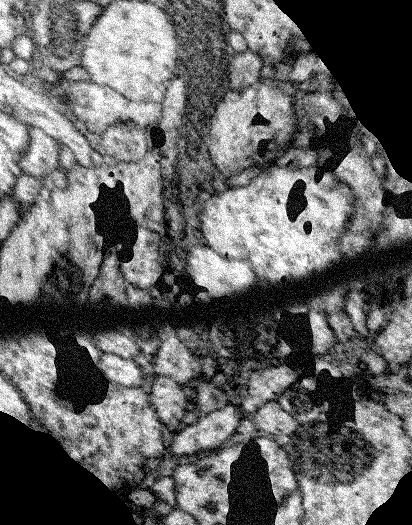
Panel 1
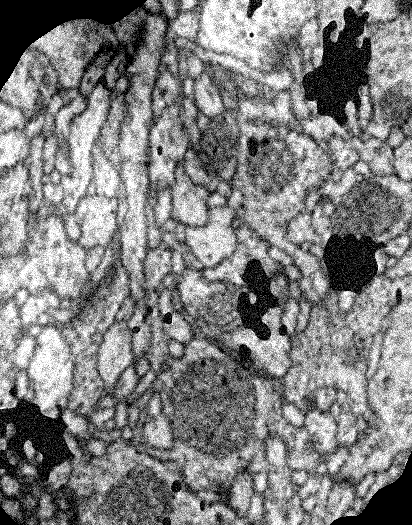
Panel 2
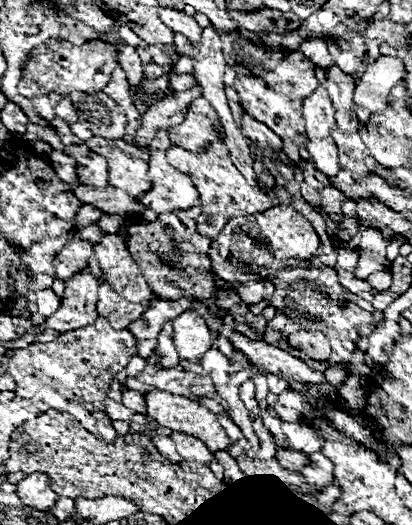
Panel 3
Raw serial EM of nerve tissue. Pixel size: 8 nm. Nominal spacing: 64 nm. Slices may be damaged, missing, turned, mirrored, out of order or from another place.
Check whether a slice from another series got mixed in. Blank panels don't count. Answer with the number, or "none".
1

